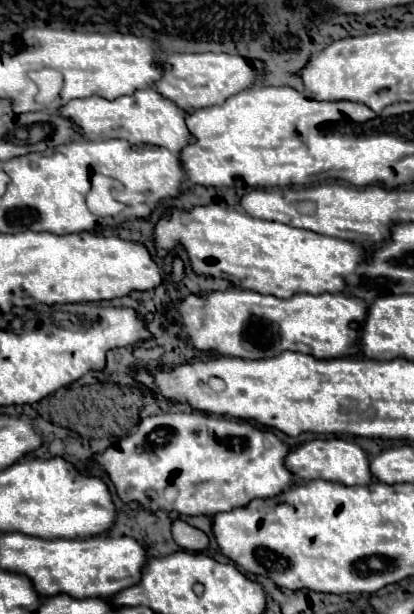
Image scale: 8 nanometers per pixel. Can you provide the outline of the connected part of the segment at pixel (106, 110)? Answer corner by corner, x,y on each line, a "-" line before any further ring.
156,88
138,90
132,96
122,96
116,100
104,100
100,96
72,100
66,106
60,108
64,116
68,116
74,124
78,124
84,132
84,138
88,140
102,140
102,138
122,138
130,144
154,144
168,148
174,154
180,154
180,150
186,144
194,142
194,136
190,134
186,126
188,110
178,108
170,98
164,98

